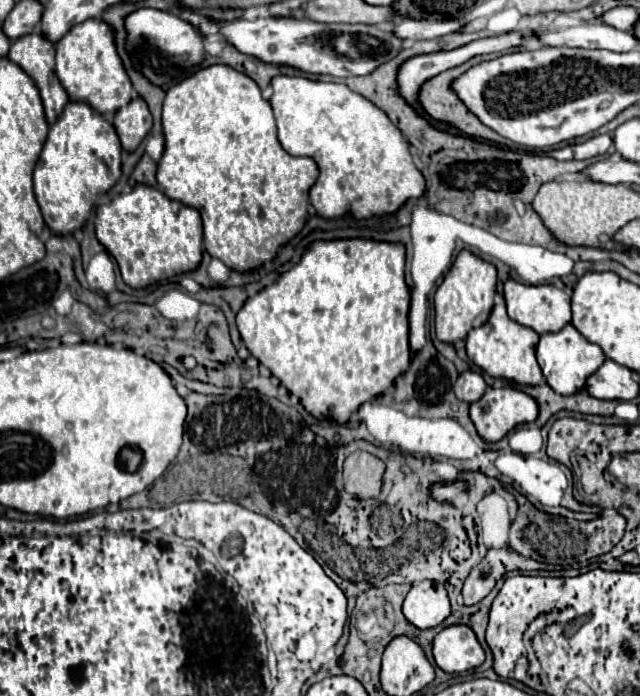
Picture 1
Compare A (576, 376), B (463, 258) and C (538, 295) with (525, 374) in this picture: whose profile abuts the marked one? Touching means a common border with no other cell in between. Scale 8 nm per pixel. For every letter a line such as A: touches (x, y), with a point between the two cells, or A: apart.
A: touches (537, 360)
B: touches (482, 323)
C: touches (517, 321)

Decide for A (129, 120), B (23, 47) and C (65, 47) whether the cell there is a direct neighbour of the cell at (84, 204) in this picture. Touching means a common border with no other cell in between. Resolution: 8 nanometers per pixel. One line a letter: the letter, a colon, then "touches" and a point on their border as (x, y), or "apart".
A: touches (116, 132)
B: touches (60, 113)
C: touches (89, 105)

